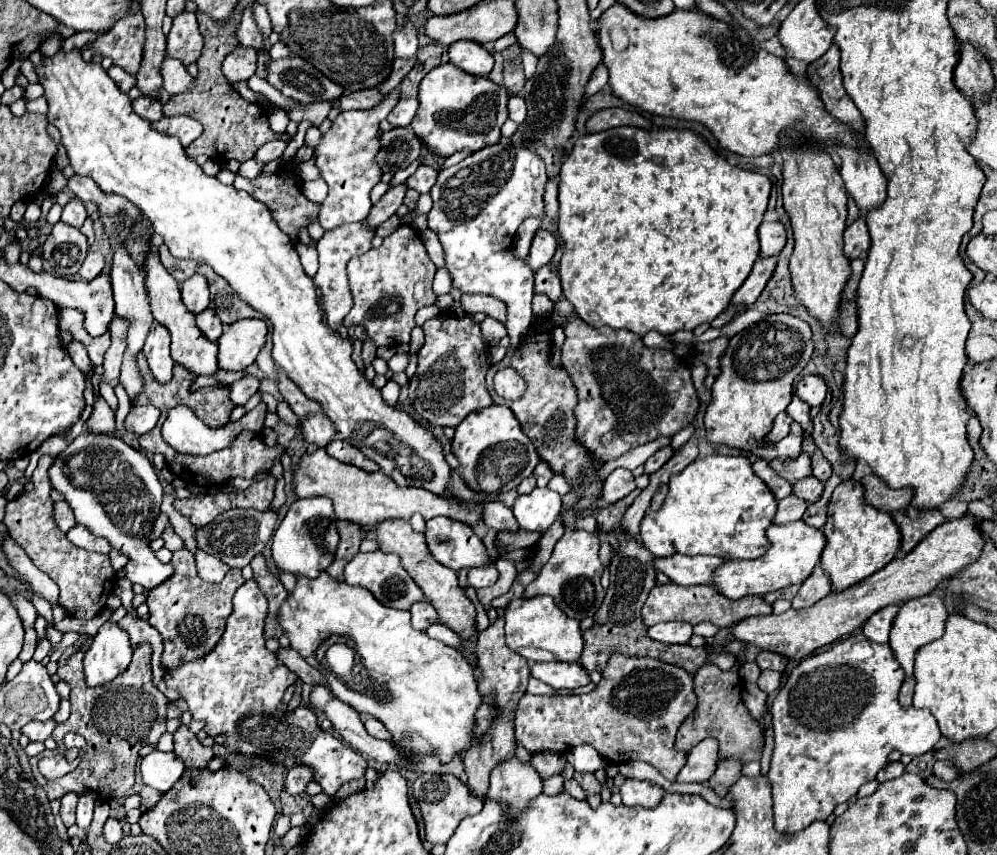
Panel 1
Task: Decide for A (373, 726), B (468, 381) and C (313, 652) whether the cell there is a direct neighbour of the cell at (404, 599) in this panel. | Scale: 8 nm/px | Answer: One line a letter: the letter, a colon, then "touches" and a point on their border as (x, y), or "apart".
A: apart
B: apart
C: touches (374, 596)

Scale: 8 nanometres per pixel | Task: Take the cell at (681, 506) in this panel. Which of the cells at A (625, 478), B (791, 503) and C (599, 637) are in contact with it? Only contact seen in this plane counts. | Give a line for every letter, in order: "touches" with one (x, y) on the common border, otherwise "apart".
A: apart
B: touches (776, 511)
C: touches (646, 547)

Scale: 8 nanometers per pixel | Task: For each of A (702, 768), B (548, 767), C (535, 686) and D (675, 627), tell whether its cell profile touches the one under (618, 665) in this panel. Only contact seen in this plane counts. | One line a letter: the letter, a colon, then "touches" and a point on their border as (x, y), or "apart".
A: touches (681, 768)
B: touches (550, 752)
C: touches (540, 694)
D: apart

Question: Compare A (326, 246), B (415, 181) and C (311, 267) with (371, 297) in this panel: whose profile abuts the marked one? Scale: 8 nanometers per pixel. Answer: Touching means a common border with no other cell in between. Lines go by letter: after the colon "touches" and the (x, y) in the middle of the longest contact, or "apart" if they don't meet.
A: touches (349, 284)
B: apart
C: apart

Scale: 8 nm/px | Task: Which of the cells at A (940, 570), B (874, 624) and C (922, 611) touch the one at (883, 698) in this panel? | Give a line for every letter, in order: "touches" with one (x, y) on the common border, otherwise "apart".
A: touches (843, 638)
B: touches (872, 641)
C: touches (897, 660)

